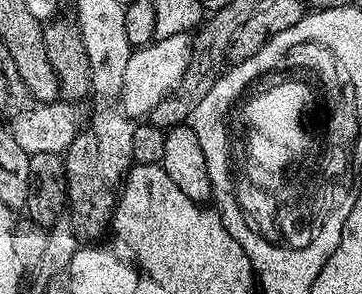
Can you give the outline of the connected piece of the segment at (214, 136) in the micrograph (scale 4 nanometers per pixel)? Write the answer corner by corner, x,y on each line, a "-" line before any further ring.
233,67
232,70
230,69
227,70
227,73
229,72
228,77
226,73
226,75
216,78
214,87
210,87
210,91
206,91
206,99
202,99
198,103
198,107
194,107
194,111
189,115
186,124
194,131
194,135
198,135
198,143
202,143
202,151
208,160
215,208
220,215
234,217
234,231
230,231
230,235
234,236
236,233
248,233
250,229
246,227
245,221
241,218
241,208
234,200
232,192
234,186
230,184
229,176
224,173
226,151
230,142
228,113
241,100
242,94
245,92
244,85
250,84
255,77
258,77
258,70
254,67
246,67
245,69

